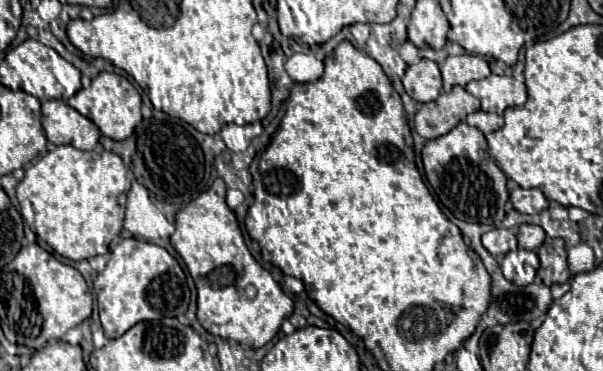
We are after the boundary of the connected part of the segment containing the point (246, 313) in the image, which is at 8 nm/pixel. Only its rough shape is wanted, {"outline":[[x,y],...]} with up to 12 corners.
{"outline":[[225,182],[177,214],[171,246],[199,324],[261,348],[293,300],[247,250]]}

